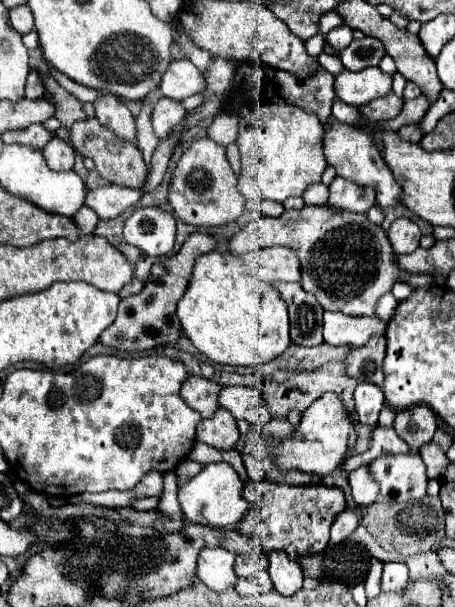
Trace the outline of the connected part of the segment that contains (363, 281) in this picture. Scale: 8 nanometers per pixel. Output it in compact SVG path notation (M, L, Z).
M303 206L297 210L285 210L277 218L263 216L229 240L229 250L237 256L253 252L253 248L265 246L289 246L301 260L301 284L307 292L315 294L323 310L341 310L353 316L373 316L377 300L393 288L395 282L407 282L413 288L433 288L435 280L427 272L409 272L399 268L395 250L387 238L387 232L371 224L367 214L339 210L333 206Z

